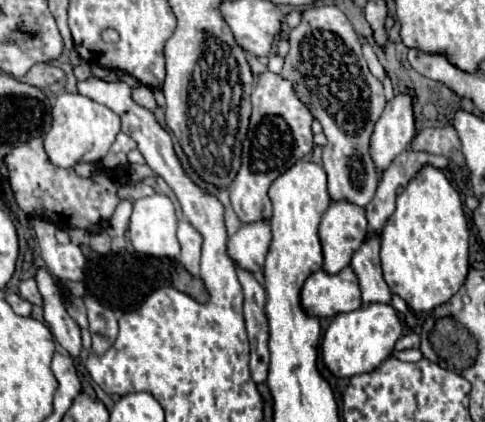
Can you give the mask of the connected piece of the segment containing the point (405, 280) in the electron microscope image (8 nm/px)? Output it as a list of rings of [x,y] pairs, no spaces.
[[[430,163],[422,165],[422,169],[416,173],[414,179],[404,187],[404,191],[396,199],[396,211],[386,221],[382,229],[382,271],[384,279],[392,293],[400,295],[414,311],[432,311],[434,307],[446,303],[456,291],[464,285],[464,279],[468,275],[468,223],[464,217],[464,207],[460,193],[452,187],[448,177],[432,167]]]

